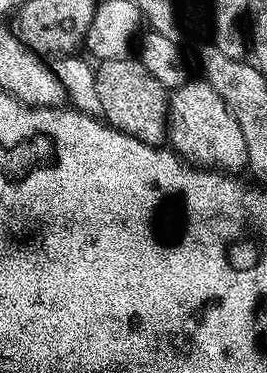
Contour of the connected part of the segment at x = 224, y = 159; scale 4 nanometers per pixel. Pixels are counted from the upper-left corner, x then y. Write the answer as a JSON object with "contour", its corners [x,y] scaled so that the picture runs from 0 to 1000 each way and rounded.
{"contour":[[[700,214],[685,231],[648,244],[629,263],[622,300],[629,381],[670,424],[715,445],[783,450],[801,461],[891,461],[925,442],[921,378],[899,332],[824,268],[816,249],[768,214]]]}

